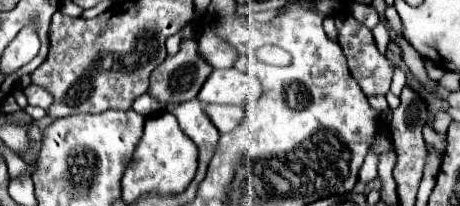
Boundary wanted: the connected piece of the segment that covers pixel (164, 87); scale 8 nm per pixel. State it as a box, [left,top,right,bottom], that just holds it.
[150,42,212,108]

